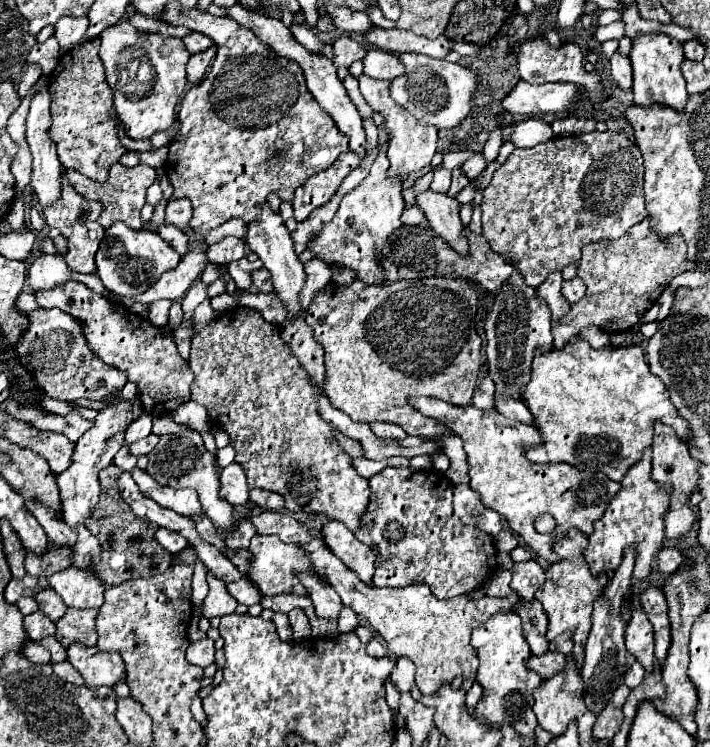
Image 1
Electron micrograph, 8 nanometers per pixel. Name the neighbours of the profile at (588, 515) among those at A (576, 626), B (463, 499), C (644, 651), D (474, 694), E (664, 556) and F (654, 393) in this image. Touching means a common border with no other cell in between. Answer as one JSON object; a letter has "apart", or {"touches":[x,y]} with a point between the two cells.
{"A":{"touches":[561,536]},"B":{"touches":[487,507]},"C":"apart","D":"apart","E":"apart","F":{"touches":[562,462]}}

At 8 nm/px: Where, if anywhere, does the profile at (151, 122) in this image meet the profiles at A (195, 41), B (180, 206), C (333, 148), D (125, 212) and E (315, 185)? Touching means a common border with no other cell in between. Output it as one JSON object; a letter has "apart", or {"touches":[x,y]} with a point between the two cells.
{"A":{"touches":[185,47]},"B":"apart","C":{"touches":[180,100]},"D":"apart","E":"apart"}

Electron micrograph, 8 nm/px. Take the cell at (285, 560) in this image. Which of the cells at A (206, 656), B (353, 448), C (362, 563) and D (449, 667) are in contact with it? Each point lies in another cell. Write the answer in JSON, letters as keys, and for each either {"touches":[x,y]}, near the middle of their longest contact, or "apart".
{"A":"apart","B":"apart","C":"apart","D":{"touches":[291,544]}}

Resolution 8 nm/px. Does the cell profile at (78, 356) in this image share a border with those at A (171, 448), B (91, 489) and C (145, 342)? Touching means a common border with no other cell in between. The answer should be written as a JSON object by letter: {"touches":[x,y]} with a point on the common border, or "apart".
{"A":"apart","B":{"touches":[111,392]},"C":{"touches":[85,339]}}

